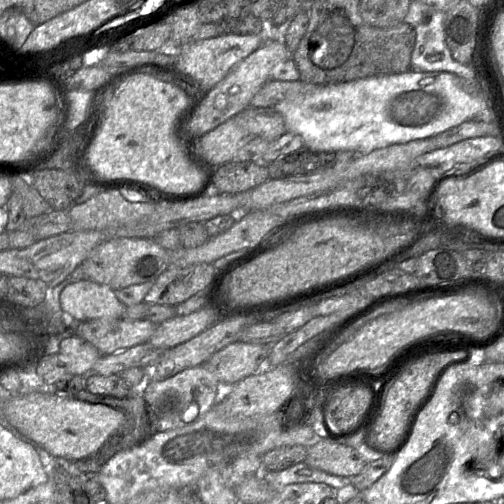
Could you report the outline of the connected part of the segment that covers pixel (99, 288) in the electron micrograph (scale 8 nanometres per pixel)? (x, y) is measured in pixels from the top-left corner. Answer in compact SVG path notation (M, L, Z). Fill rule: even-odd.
M88 279L71 280L60 293L60 305L75 322L119 319L126 310L111 287Z

